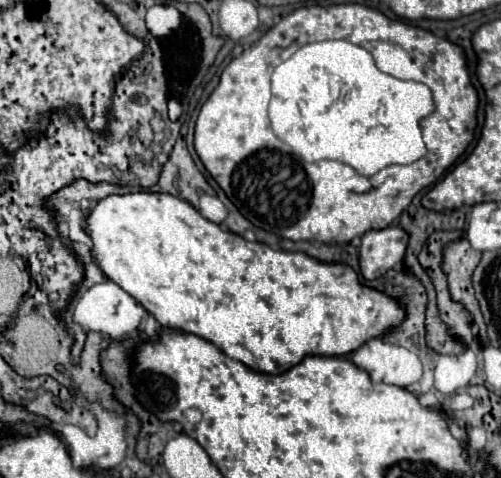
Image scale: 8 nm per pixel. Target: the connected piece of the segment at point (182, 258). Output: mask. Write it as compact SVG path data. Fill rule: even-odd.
M133 192L133 194L113 194L107 196L103 200L99 200L85 216L83 220L83 228L87 230L93 248L91 254L95 258L95 262L99 264L101 272L115 282L117 286L121 286L129 296L133 296L139 304L143 304L143 308L153 314L157 318L157 322L165 328L173 328L173 330L181 330L187 334L195 334L199 338L209 340L211 344L215 344L225 356L239 360L243 364L247 364L253 370L259 372L267 372L267 374L281 374L285 370L289 370L291 366L299 364L305 356L309 354L321 354L321 356L335 356L335 354L349 354L353 350L357 350L361 344L365 344L371 338L383 336L391 326L397 326L403 322L403 308L391 300L389 296L361 286L357 280L357 274L353 268L345 266L345 264L323 264L315 258L309 258L303 252L283 252L283 250L271 250L267 244L261 242L249 242L245 238L241 238L239 234L233 234L229 230L223 230L219 224L209 222L207 218L203 218L199 214L199 210L195 210L191 204L187 204L185 200L171 196L171 194L161 194L161 192Z

